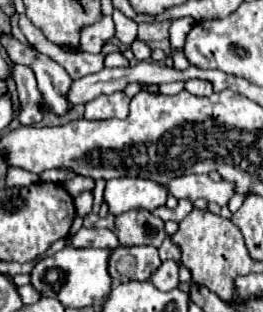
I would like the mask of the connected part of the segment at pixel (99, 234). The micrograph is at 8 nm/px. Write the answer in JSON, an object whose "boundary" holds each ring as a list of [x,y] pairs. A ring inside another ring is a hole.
{"boundary":[[[81,228],[73,238],[75,248],[109,248],[115,250],[119,246],[119,238],[113,230],[107,228]]]}

